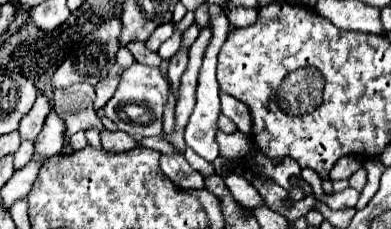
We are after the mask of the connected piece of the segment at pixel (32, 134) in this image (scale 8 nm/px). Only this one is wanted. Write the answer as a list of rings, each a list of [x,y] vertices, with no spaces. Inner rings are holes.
[[[40,94],[40,96],[36,98],[32,110],[20,120],[20,128],[18,128],[18,130],[20,130],[22,138],[36,140],[36,136],[38,136],[40,130],[42,130],[42,124],[44,124],[44,120],[46,120],[46,116],[48,116],[48,108],[52,108],[50,100],[48,100],[44,94]]]

